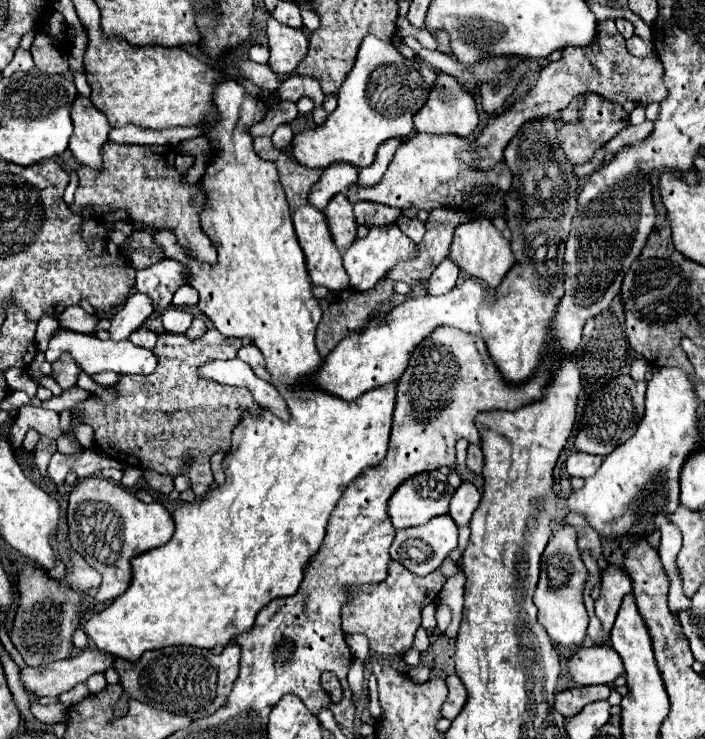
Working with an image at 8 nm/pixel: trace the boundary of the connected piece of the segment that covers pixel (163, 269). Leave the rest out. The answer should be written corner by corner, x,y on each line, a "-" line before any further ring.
162,260
146,270
138,270
136,274
136,290
144,292
152,298
156,310
166,310
172,302
174,292
188,284
190,270
178,264
176,260

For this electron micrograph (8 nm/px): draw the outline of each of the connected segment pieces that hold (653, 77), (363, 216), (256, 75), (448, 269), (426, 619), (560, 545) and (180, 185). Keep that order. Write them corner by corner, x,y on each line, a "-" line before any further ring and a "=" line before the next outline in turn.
614,18
600,20
596,28
596,40
590,46
566,46
562,52
562,60
550,62
546,68
542,68
536,84
524,96
520,96
508,110
490,118
486,128
474,140
472,148
462,148
458,152
458,160
482,172
494,168
494,164
504,160
506,144
516,136
516,132
528,120
542,118
542,116
556,116
576,96
588,90
604,96
606,100
622,104
626,112
632,112
636,106
646,106
650,102
662,102
668,96
662,76
664,76
664,68
656,56
636,58
630,56
630,52
626,52
624,36
616,30
=
358,202
358,204
354,204
354,216
356,216
358,226
362,226
362,224
368,226
368,228
386,226
386,224
396,222
398,214
400,214
400,210
384,206
384,204
374,204
374,202
=
244,60
244,62
240,62
240,72
242,72
250,82
254,82
256,86
260,86
260,88
264,88
264,90
270,90
270,92
278,90
280,84
282,84
280,76
274,74
268,64
256,64
256,62
252,62
252,60
=
448,258
442,260
442,264
438,264
438,268
432,272
432,276
430,276
428,284
426,284
428,294
438,296
438,294
450,292
456,286
458,276
460,276
458,266
452,260
448,260
=
426,606
422,610
422,628
426,632
432,632
436,628
436,618
434,618
434,606
=
562,524
550,538
542,554
540,582
534,594
534,604
538,606
538,622
546,628
552,642
568,648
582,644
588,628
588,614
584,608
584,580
588,580
588,570
576,548
576,530
570,524
=
106,142
102,146
102,170
92,170
88,166
78,168
80,186
74,196
72,212
82,212
84,206
94,210
94,218
114,224
118,220
130,220
136,226
160,230
172,228
178,242
198,260
214,262
216,252
208,236
200,230
198,212
206,208
206,196
200,184
190,186
182,182
182,174
174,170
174,150
156,150
150,146
128,146

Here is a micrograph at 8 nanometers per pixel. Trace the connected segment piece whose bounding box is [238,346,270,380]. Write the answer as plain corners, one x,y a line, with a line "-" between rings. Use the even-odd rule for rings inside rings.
244,346
244,348
238,352
238,358
244,360
246,364
250,364
250,368
252,368
254,372
258,372
258,376
260,376
262,380
270,380
270,372
264,368
264,356
262,356
262,352
260,352
258,348
254,348
254,346

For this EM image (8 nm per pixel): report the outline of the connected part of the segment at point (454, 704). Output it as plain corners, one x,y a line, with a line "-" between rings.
448,676
446,678
446,684
448,684
448,698
442,706
442,716
452,720
458,716
458,712
462,710
464,702
466,702
466,690
464,690
464,684
460,682
458,676

